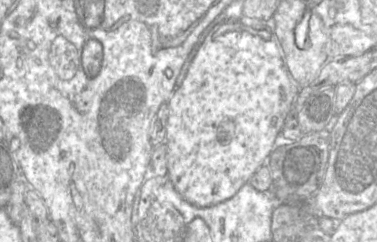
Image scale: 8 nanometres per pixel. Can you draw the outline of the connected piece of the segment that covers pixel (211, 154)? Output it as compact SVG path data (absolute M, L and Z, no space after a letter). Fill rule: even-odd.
M241 18L222 24L224 26L210 28L201 38L182 85L175 89L167 103L167 178L183 199L197 207L230 199L267 163L269 155L281 141L286 117L294 108L300 89L286 69L272 21Z

